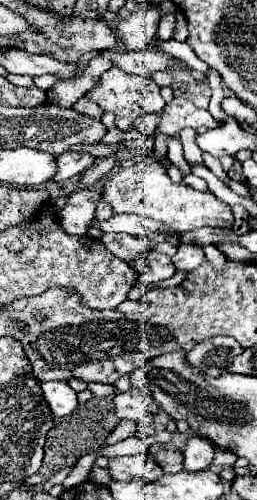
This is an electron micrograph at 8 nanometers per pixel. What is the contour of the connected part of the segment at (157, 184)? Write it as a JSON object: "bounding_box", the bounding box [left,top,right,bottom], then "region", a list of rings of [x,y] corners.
{"bounding_box":[103,161,233,233],"region":[[[143,161],[129,169],[115,171],[103,181],[103,197],[113,205],[113,213],[135,213],[171,225],[179,233],[199,227],[233,227],[233,209],[211,191],[195,191],[185,183],[173,183],[159,161]]]}

